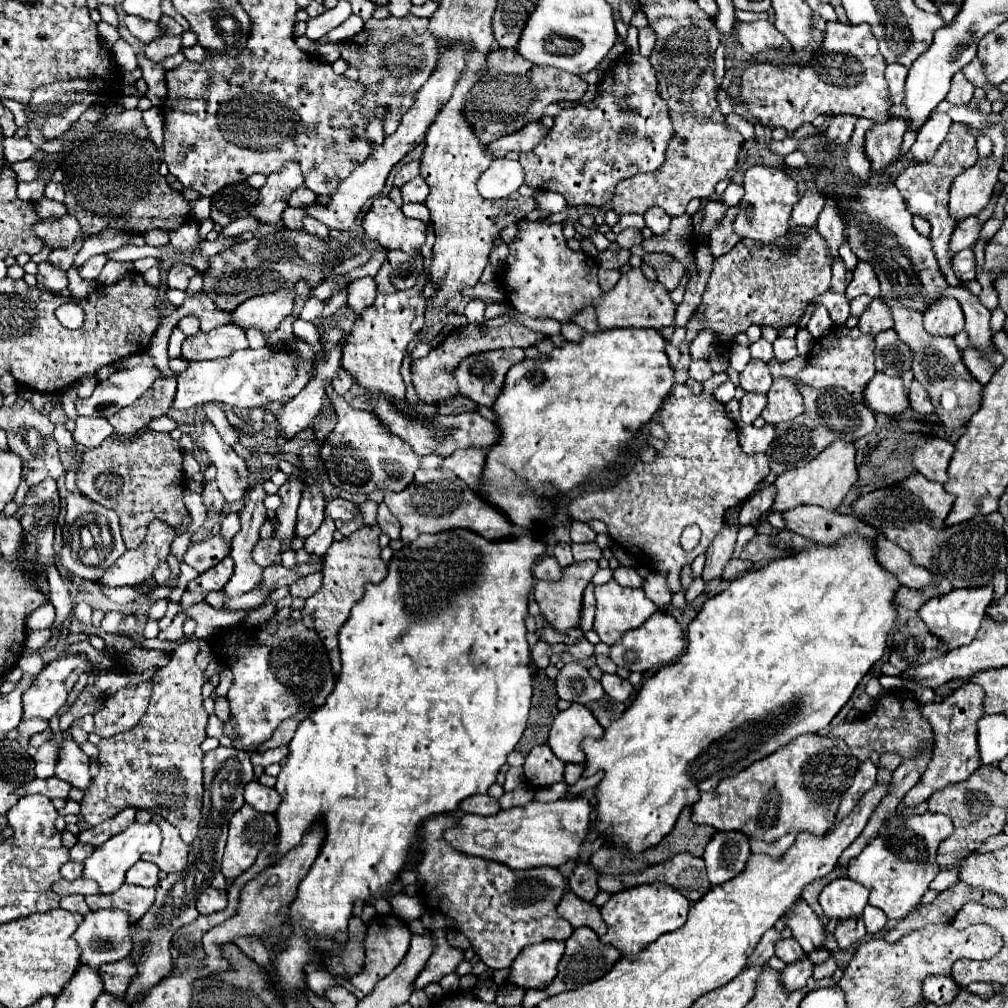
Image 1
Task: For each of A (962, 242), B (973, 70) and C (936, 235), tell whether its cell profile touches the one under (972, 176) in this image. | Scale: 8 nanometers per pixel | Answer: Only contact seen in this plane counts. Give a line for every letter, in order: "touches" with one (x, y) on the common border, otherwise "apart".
A: touches (968, 216)
B: apart
C: touches (950, 188)

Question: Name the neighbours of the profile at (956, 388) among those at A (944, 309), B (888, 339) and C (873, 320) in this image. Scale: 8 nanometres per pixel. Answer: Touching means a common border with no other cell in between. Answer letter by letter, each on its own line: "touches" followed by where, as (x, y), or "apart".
A: touches (931, 333)
B: touches (904, 344)
C: touches (890, 312)

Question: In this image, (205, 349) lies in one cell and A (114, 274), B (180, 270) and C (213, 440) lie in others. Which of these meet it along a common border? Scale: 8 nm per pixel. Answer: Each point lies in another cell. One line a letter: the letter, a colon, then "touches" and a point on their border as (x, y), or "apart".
A: apart
B: apart
C: apart

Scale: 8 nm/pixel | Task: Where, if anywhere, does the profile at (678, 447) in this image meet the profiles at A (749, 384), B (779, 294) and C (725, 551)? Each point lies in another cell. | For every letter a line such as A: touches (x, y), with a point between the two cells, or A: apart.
A: apart
B: apart
C: touches (714, 538)

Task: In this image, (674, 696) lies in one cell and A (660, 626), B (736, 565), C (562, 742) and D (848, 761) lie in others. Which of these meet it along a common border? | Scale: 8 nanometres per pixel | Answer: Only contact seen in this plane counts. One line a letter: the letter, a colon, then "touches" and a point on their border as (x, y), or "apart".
A: touches (679, 655)
B: touches (741, 575)
C: touches (583, 740)
D: touches (750, 764)

